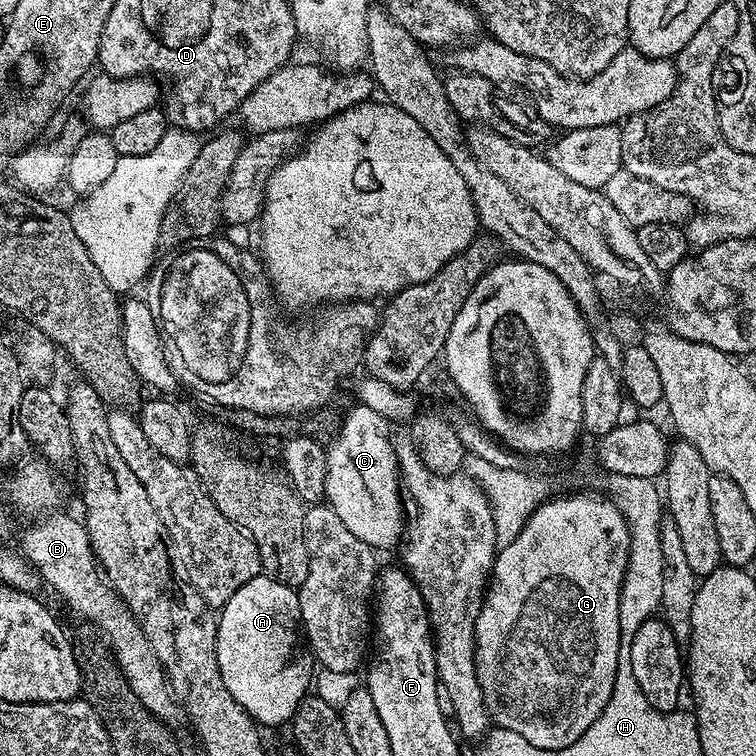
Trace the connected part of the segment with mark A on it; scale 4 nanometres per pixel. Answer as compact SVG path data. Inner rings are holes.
M261 574L250 578L250 582L246 582L246 586L237 590L234 598L219 609L216 649L218 670L222 674L222 682L226 682L226 690L230 690L230 698L234 698L234 702L238 702L238 706L242 706L242 710L246 710L257 725L287 725L313 687L314 657L302 643L300 593L269 576Z

